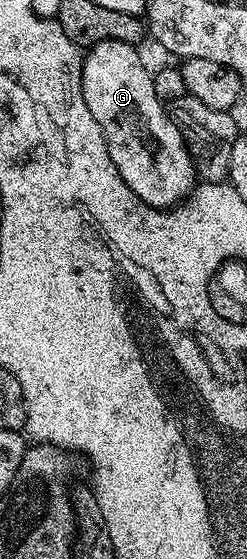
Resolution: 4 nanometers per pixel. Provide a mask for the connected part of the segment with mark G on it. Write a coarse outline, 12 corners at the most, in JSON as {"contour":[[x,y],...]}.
{"contour":[[132,44],[84,53],[83,98],[123,182],[168,210],[195,165]]}

